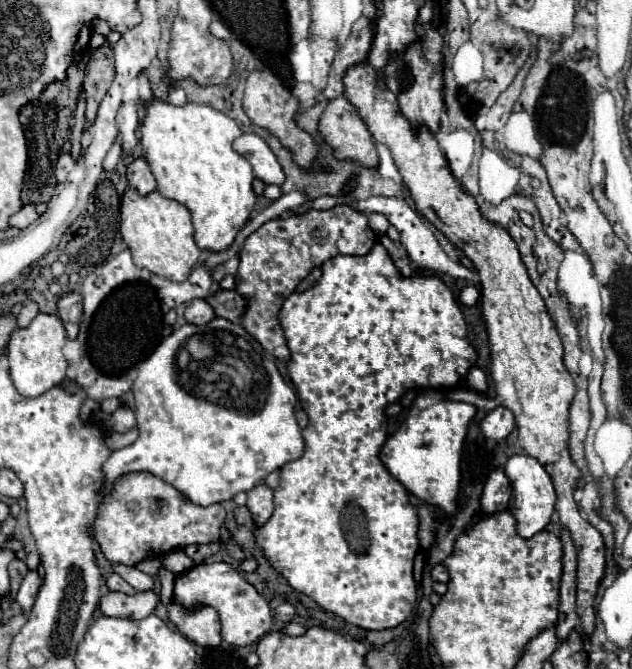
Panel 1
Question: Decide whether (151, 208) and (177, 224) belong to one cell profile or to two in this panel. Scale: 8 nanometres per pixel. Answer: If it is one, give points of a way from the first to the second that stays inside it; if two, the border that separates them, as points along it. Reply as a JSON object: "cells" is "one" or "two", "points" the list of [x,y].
{"cells":"one","points":[[163,230]]}

